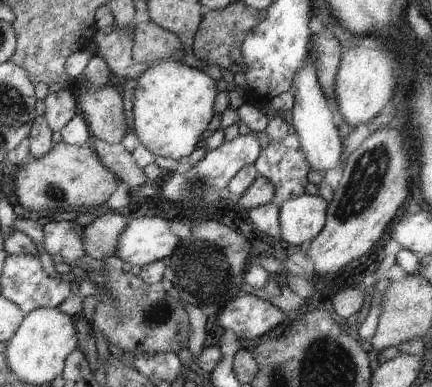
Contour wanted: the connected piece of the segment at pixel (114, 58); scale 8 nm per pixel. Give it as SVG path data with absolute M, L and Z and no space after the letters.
M113 26L113 34L95 34L95 54L103 58L103 62L109 68L109 74L113 78L113 84L125 84L129 80L135 80L145 66L133 62L131 46L133 46L133 34L127 34L127 30L121 30Z

